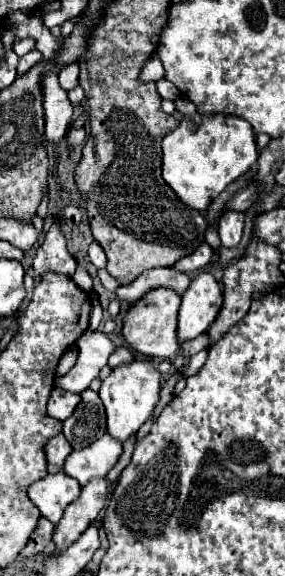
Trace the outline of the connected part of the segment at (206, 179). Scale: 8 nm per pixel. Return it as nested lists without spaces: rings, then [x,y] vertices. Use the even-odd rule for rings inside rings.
[[[183,116],[181,124],[163,138],[163,180],[183,204],[207,212],[211,200],[233,180],[247,172],[259,158],[251,124],[231,116]]]

